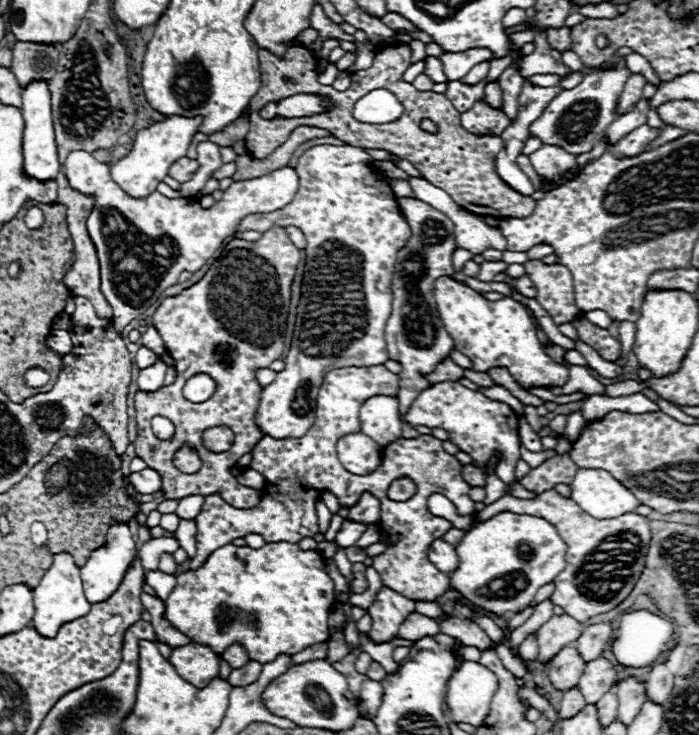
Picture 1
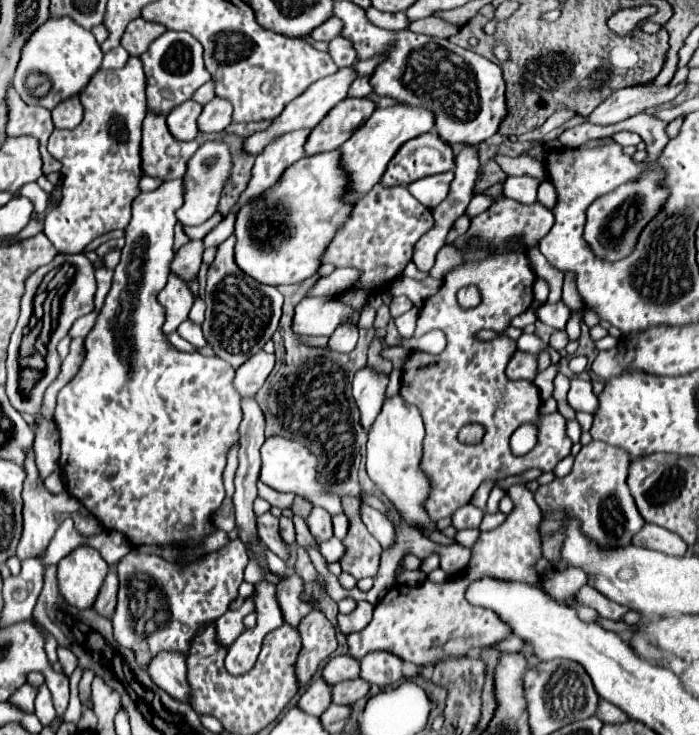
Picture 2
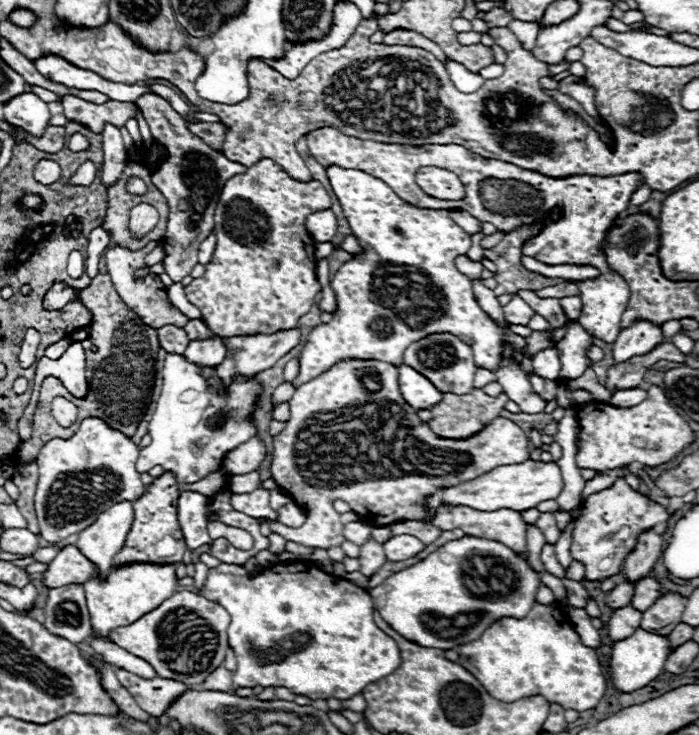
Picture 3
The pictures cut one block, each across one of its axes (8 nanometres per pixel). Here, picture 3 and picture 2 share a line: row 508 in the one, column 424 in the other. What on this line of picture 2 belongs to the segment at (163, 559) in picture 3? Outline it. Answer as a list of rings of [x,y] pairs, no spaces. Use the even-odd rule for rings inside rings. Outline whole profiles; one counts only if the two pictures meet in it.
[[[428,132],[424,136],[416,136],[416,140],[410,140],[404,148],[400,148],[400,152],[396,152],[380,182],[384,186],[408,186],[424,176],[448,172],[454,166],[452,146],[440,140],[436,132]]]

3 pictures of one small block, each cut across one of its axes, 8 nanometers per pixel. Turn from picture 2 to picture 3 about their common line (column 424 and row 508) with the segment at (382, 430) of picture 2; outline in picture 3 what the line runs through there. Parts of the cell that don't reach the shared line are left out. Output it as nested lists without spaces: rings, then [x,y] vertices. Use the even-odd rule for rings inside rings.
[[[526,460],[522,464],[500,466],[490,470],[488,474],[478,476],[476,480],[468,480],[464,484],[458,484],[454,488],[444,488],[438,494],[434,494],[428,504],[432,508],[444,504],[464,504],[472,506],[476,510],[500,510],[500,508],[512,508],[512,510],[528,510],[536,508],[544,500],[556,500],[564,488],[564,480],[560,474],[560,466],[556,462],[540,462],[540,460]]]

